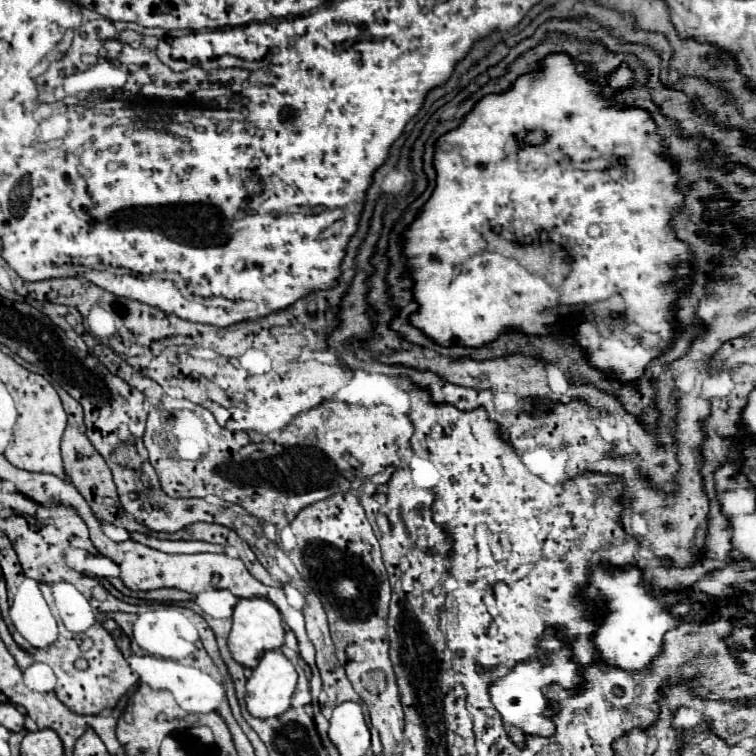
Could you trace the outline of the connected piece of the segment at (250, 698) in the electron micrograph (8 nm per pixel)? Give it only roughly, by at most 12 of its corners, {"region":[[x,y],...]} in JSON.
{"region":[[269,650],[247,680],[245,704],[255,718],[291,706],[295,666]]}

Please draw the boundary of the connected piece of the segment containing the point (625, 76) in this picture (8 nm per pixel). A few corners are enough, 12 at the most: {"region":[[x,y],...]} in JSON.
{"region":[[621,64],[611,74],[609,86],[613,90],[629,86],[633,80],[629,66]]}

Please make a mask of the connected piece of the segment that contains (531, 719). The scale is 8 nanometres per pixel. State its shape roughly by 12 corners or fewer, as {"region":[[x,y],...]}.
{"region":[[557,628],[543,658],[523,660],[489,684],[509,740],[553,736],[559,706],[543,688],[577,694],[585,682]]}

